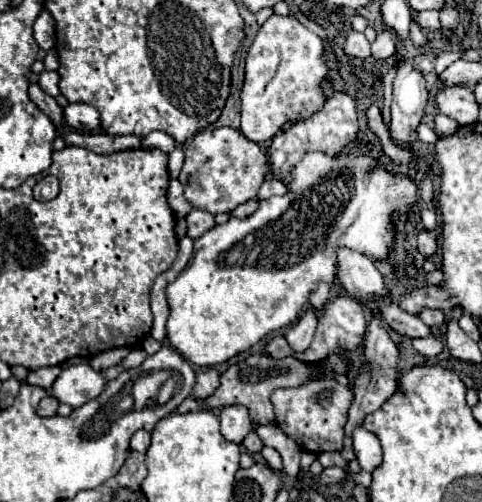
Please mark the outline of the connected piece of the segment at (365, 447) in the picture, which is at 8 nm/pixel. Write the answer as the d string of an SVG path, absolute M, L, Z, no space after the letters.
M355 427L353 447L355 447L355 453L377 453L377 465L379 465L379 461L383 461L383 453L379 449L379 439L363 427Z

